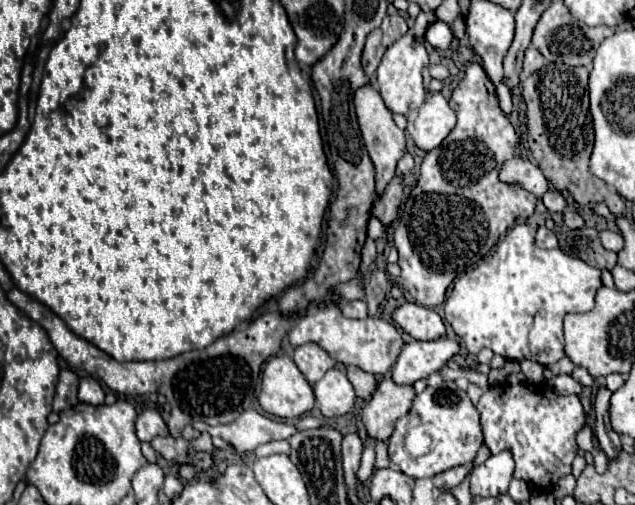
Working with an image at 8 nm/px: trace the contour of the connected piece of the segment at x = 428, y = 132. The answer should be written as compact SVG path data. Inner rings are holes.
M434 92L424 100L424 104L418 110L418 118L412 128L412 138L418 148L434 150L454 130L454 126L454 110L440 92Z

